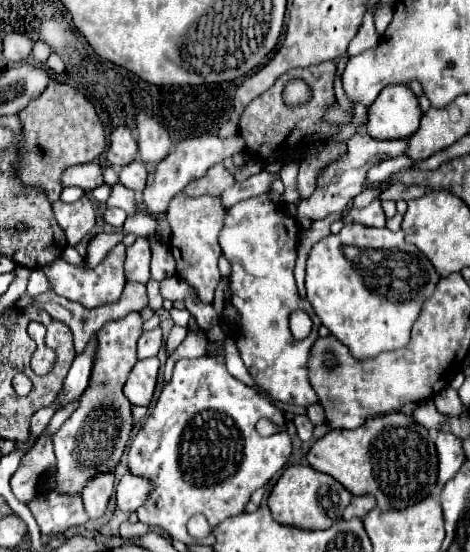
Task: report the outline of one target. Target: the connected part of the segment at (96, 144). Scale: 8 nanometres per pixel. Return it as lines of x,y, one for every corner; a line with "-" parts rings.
49,82
45,92
29,102
19,118
23,122
23,164
19,168
19,178
27,186
39,186
47,192
49,202
57,202
63,190
61,174
65,168
75,164
85,164
101,156
107,146
103,124
93,108
93,104
69,84

